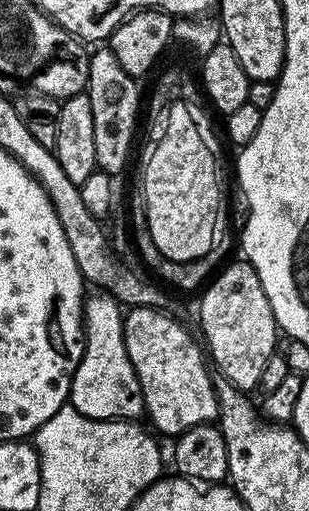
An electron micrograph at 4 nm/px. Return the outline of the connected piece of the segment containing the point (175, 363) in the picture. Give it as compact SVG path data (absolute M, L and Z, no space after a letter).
M129 307L124 316L124 341L126 354L134 366L144 395L144 411L147 419L152 419L151 427L157 433L165 432L169 438L175 438L199 424L213 423L220 415L220 407L216 401L214 376L206 363L206 356L201 345L198 340L198 345L196 345L195 338L174 317L168 315L172 314L159 308Z

